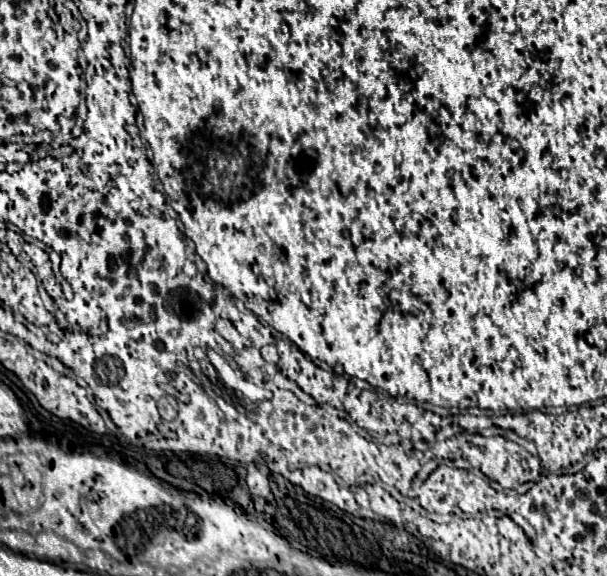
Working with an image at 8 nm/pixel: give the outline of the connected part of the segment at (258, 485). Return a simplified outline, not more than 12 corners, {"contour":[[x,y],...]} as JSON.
{"contour":[[254,465],[248,467],[248,487],[254,495],[266,497],[270,481]]}

